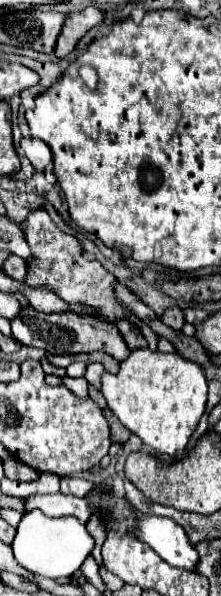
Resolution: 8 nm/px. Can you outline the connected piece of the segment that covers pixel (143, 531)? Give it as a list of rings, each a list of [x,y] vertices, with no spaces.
[[[143,514],[137,520],[135,534],[139,540],[149,544],[167,564],[185,568],[189,572],[197,570],[199,552],[187,538],[187,532],[171,518]]]

